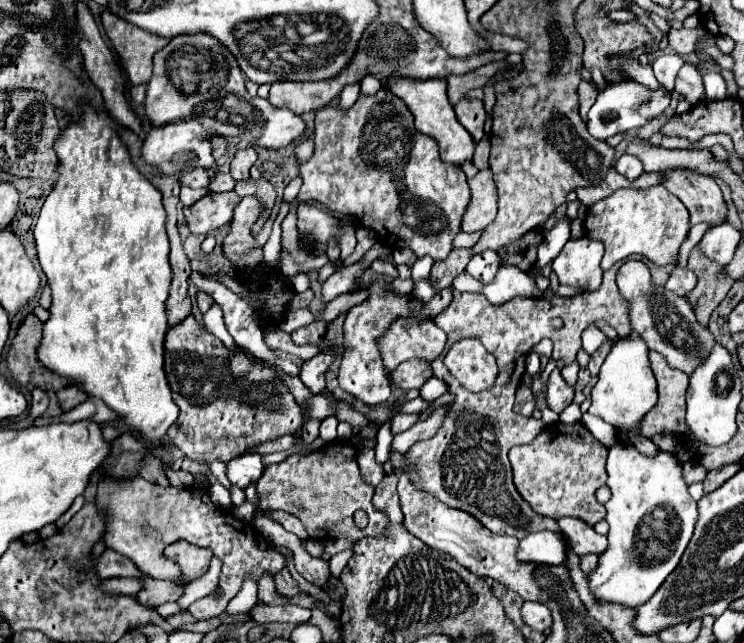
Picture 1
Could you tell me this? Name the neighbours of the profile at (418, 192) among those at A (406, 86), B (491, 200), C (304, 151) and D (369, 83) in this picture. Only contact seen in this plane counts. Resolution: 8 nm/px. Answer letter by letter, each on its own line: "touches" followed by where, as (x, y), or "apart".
A: touches (419, 130)
B: touches (467, 205)
C: touches (312, 152)
D: touches (372, 94)

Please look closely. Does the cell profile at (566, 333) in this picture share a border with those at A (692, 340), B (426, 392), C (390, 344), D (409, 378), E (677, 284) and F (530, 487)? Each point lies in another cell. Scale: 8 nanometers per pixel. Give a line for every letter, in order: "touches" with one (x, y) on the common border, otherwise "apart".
A: touches (623, 299)
B: touches (442, 380)
C: touches (446, 338)
D: touches (431, 369)
E: apart
F: touches (515, 485)

